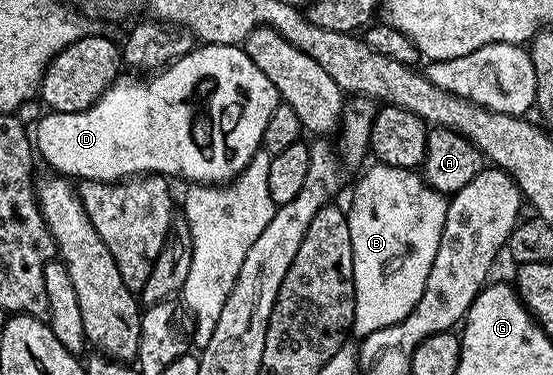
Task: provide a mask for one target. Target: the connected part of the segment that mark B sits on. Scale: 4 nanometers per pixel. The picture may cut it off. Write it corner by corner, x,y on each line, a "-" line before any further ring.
377,162
356,183
352,191
352,208
347,208
348,224
350,225
350,245
354,253
354,285
356,286
356,312
352,322
351,334
363,337
374,333
378,329
386,329
398,321
402,321
418,305
422,293
426,289
426,277
430,277
430,265
434,265
434,257
438,253
438,241
442,237
442,225
446,221
448,212
448,199
439,195
415,170
406,167
391,167
382,162

